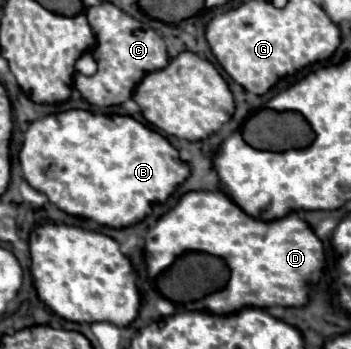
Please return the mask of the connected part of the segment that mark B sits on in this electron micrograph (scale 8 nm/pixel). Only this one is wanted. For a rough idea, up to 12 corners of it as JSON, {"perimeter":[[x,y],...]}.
{"perimeter":[[128,115],[24,133],[26,181],[68,215],[136,225],[190,175]]}

